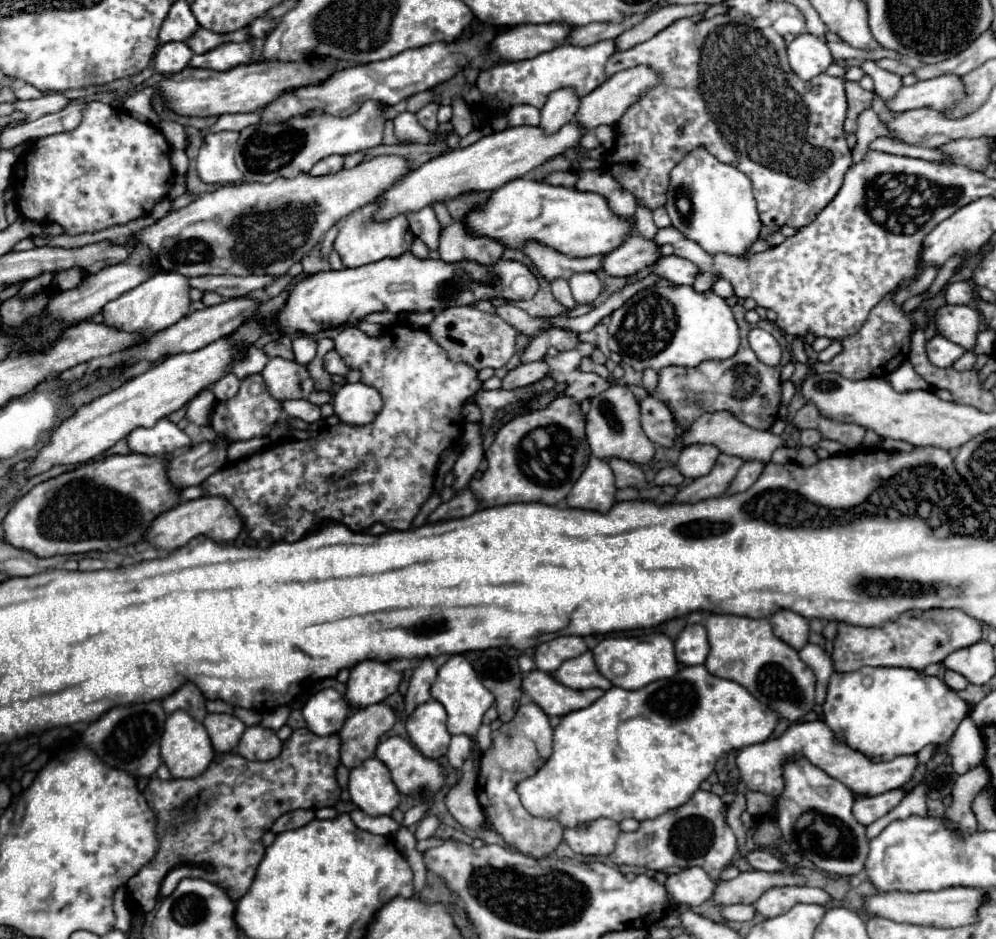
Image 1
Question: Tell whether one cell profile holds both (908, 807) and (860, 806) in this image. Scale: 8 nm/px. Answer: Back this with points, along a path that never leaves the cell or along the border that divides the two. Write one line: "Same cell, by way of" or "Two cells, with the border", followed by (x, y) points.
Two cells, with the border (866, 826), (881, 819), (886, 813), (890, 813), (892, 809), (895, 809), (902, 802), (902, 799), (907, 794)

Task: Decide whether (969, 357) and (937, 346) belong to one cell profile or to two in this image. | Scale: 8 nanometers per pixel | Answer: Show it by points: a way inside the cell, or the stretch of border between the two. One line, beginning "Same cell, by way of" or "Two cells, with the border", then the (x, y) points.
Two cells, with the border (951, 368), (951, 366), (958, 359), (960, 359), (960, 357), (962, 357), (964, 353), (966, 353), (966, 351)

